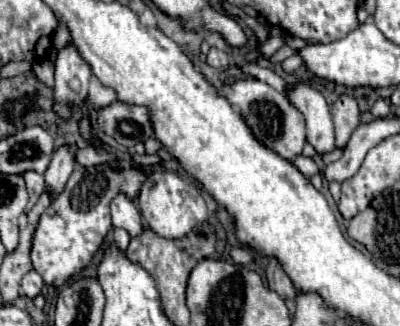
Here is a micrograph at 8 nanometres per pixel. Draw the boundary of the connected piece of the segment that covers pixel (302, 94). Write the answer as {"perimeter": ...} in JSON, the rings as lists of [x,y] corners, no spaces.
{"perimeter":[[[294,85],[288,93],[292,105],[300,109],[300,113],[306,119],[306,137],[308,143],[316,147],[316,151],[328,153],[334,149],[334,123],[330,115],[330,107],[322,93],[316,89],[310,89],[308,85]]]}

